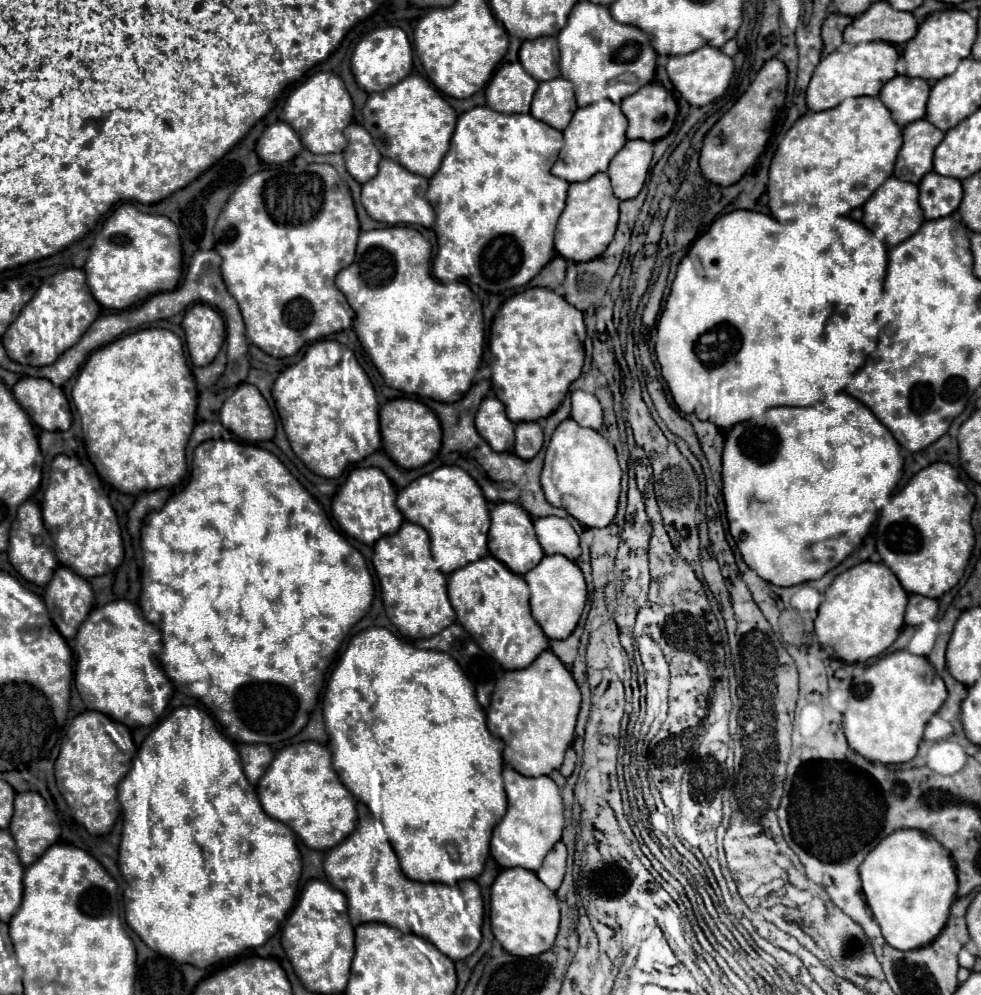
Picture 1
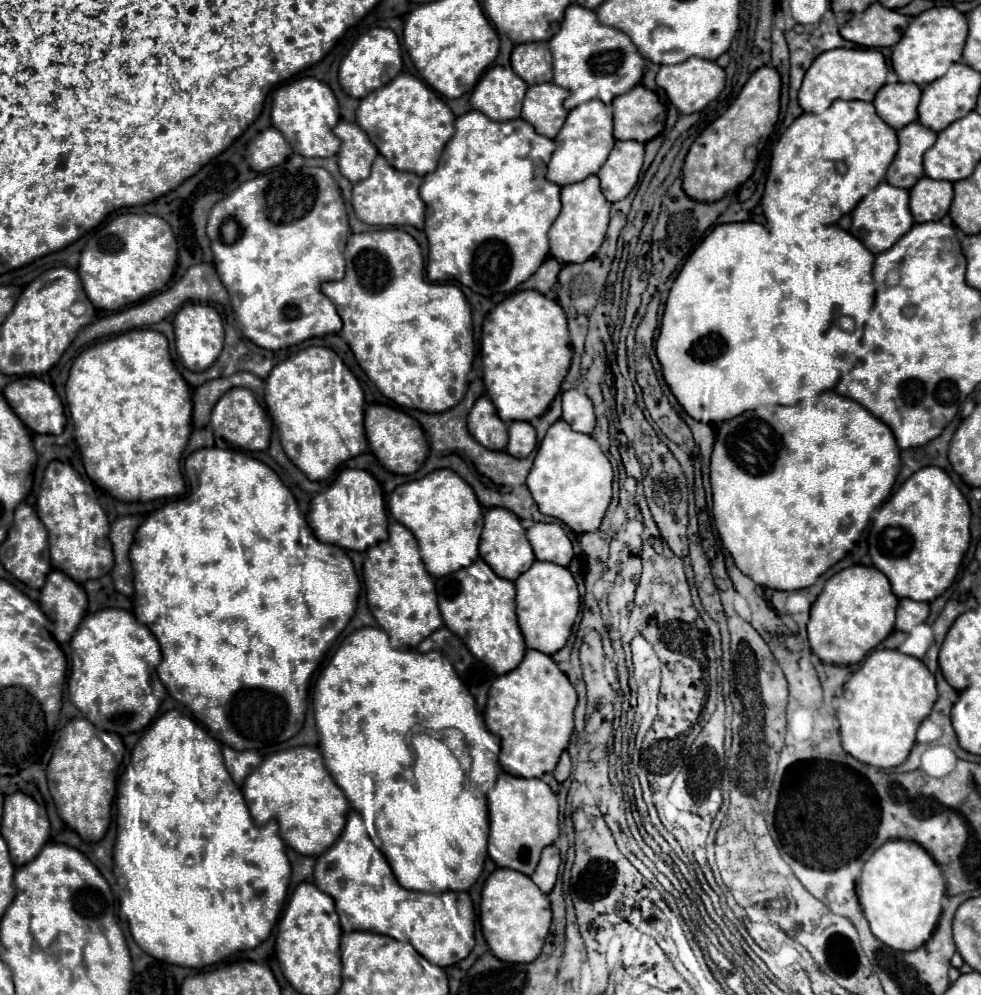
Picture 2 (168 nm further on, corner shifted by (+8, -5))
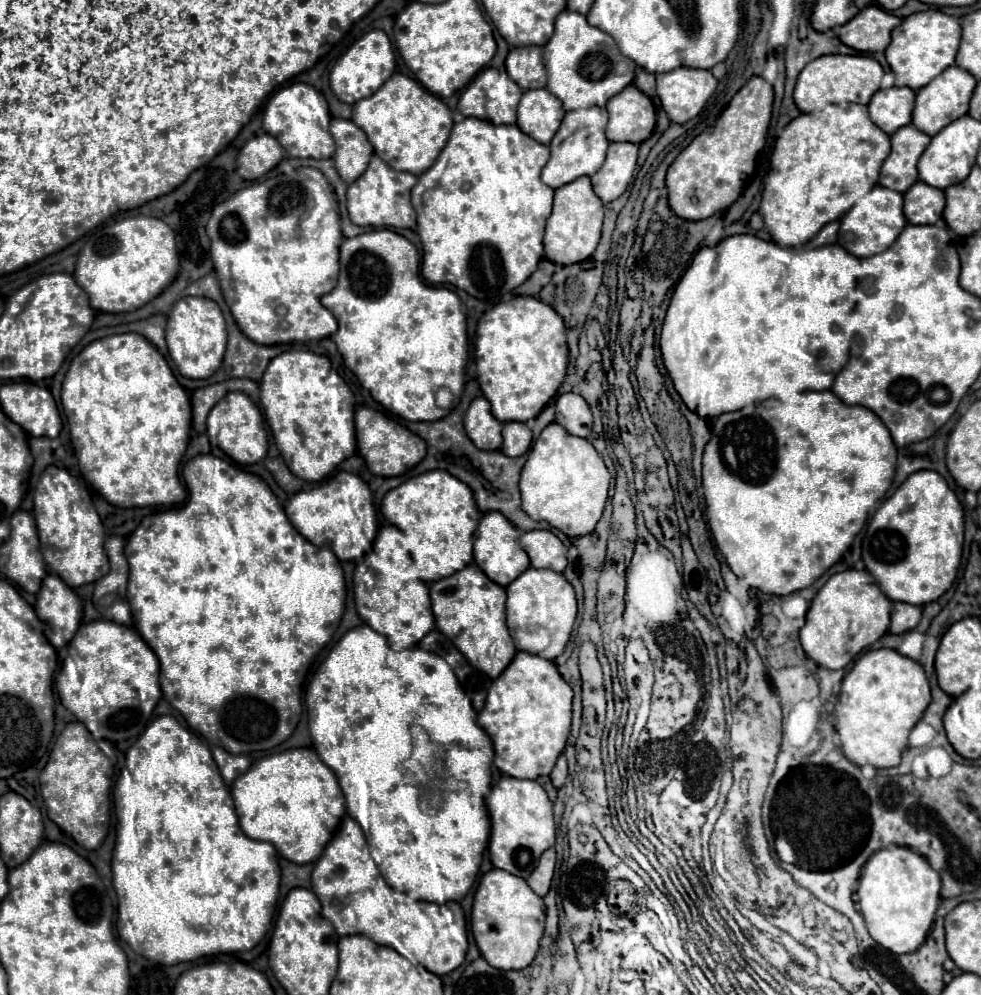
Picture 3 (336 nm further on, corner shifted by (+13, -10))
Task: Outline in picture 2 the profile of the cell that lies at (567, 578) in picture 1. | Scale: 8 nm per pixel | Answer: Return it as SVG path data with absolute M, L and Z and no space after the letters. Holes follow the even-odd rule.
M534 561L532 567L516 581L516 615L528 649L552 655L562 649L572 633L572 625L580 611L580 593L572 573L550 561Z

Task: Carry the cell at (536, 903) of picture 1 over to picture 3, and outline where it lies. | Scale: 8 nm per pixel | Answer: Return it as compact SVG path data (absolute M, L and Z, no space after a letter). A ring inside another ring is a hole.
M493 868L481 876L471 910L471 932L481 956L497 970L521 970L537 954L545 926L543 900L519 876Z

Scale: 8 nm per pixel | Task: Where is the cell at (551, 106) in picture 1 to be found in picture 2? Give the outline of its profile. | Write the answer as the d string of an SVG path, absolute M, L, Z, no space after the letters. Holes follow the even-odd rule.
M556 83L532 85L524 97L522 119L526 119L540 135L554 139L568 115L562 105L566 97L568 89Z

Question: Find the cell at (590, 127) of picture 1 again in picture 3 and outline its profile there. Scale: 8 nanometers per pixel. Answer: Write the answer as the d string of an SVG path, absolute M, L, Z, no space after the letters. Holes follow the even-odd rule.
M599 106L573 110L573 112L565 114L561 128L557 130L555 138L549 144L551 158L541 172L541 180L547 186L551 186L555 190L555 188L561 188L561 186L577 180L579 176L591 176L591 174L595 174L595 170L599 170L599 166L605 162L605 154L607 154L607 146L609 146L609 140L605 136L607 116L609 116L607 110L599 108Z

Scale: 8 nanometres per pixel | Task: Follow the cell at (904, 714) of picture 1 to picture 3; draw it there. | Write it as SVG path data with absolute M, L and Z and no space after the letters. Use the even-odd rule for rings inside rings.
M891 648L865 652L843 678L841 694L835 704L835 730L839 732L843 754L857 766L897 766L907 748L909 732L921 720L929 702L931 690L919 662Z

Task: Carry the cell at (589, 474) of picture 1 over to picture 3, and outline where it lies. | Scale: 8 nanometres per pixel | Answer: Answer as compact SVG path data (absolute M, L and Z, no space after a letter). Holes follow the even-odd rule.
M551 422L533 444L521 470L521 506L537 522L545 520L567 536L583 536L593 532L603 514L609 480L611 474L593 444L585 438L567 434L563 426Z

